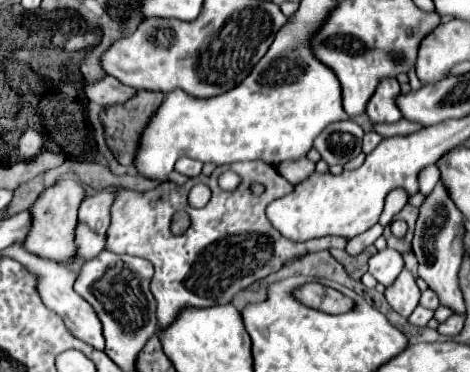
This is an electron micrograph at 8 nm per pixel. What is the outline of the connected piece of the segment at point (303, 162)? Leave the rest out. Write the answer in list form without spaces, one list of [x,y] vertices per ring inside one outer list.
[[[303,157],[299,161],[283,161],[275,169],[279,171],[279,175],[283,175],[283,179],[287,179],[289,183],[295,185],[301,179],[307,179],[315,171],[315,163]]]

